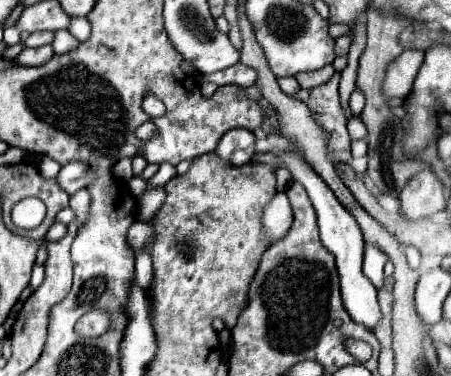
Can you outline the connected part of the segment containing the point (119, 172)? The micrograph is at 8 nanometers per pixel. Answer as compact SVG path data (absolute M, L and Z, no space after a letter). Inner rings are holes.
M124 158L119 160L114 165L113 172L116 178L129 181L134 176L132 170L132 158Z

